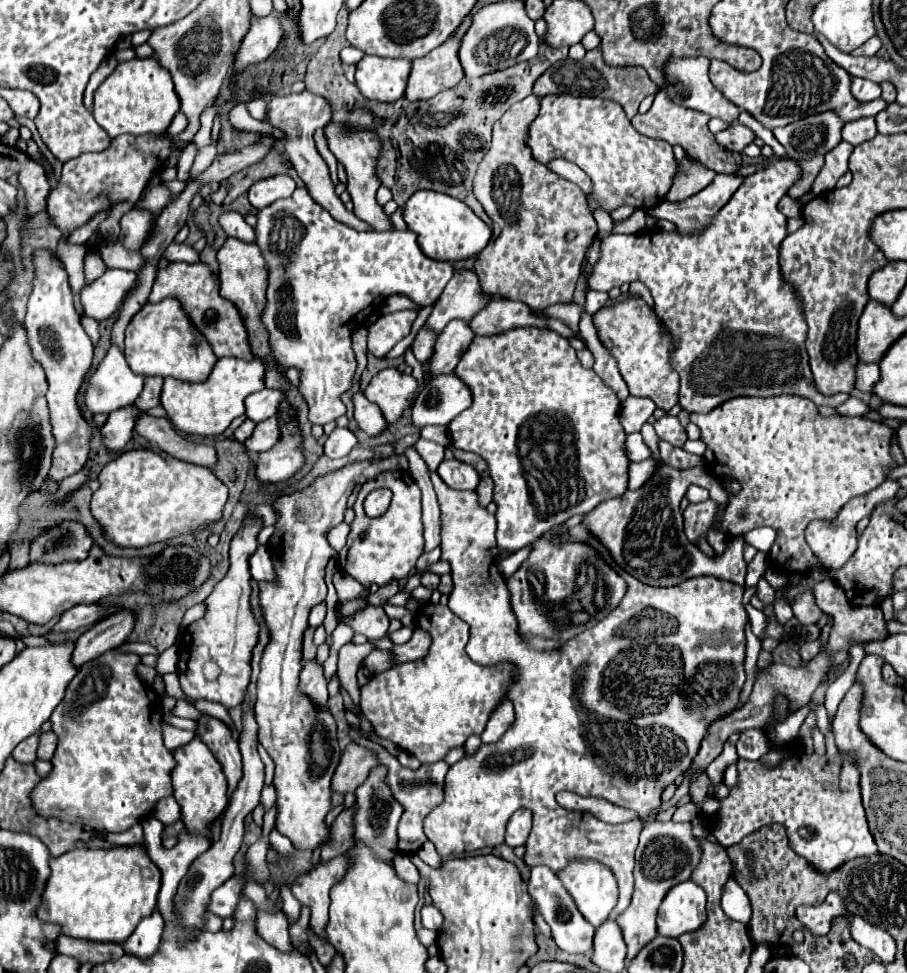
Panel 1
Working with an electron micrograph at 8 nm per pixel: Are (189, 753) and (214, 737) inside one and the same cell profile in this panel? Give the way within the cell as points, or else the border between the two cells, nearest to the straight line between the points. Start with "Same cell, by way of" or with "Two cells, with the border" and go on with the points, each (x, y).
Two cells, with the border (195, 735), (200, 737), (200, 740), (208, 746), (210, 752), (214, 754), (216, 760), (222, 765), (222, 770), (227, 780), (227, 797), (229, 799)

